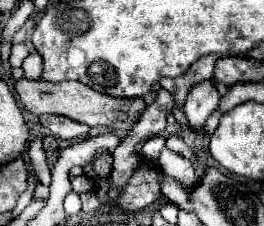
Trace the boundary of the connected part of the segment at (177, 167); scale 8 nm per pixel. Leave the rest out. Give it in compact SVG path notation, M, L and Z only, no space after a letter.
M166 147L162 149L162 153L158 157L158 165L162 167L162 171L166 175L170 175L174 181L178 181L186 189L194 189L200 183L192 163L188 159L182 159L182 157L174 155L174 151L170 151Z

